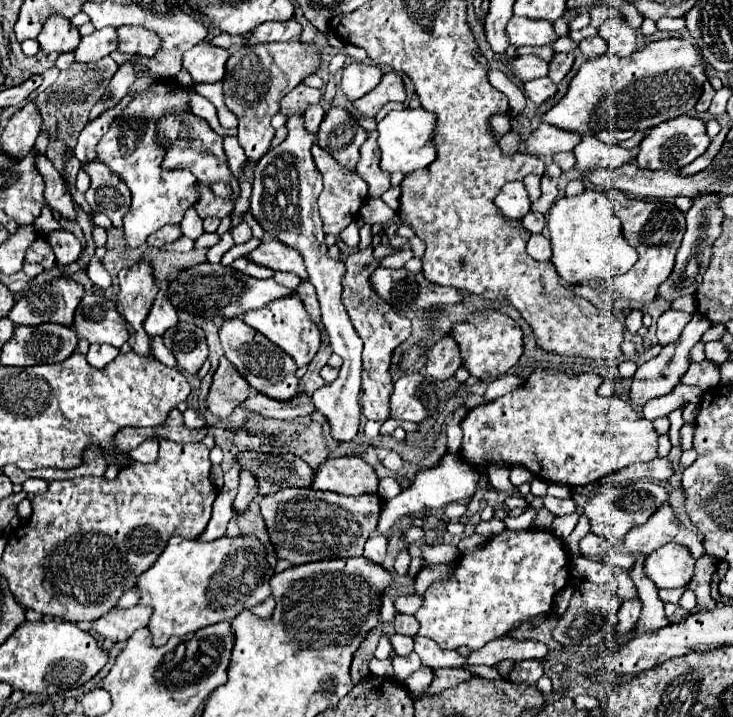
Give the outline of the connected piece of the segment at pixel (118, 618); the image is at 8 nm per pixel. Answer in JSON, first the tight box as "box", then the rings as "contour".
{"box":[90,605,152,643],"contour":[[[134,605],[124,611],[112,609],[108,615],[102,615],[100,619],[94,621],[90,631],[104,639],[112,639],[114,643],[120,643],[130,639],[136,629],[146,627],[150,615],[152,615],[152,609],[140,607],[140,605]]]}

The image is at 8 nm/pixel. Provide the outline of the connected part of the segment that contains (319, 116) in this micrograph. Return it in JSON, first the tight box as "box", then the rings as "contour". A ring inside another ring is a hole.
{"box":[304,103,324,133],"contour":[[[318,103],[318,105],[312,105],[312,107],[308,107],[308,111],[304,113],[304,125],[306,125],[306,129],[308,131],[312,131],[312,133],[316,133],[318,131],[318,127],[320,127],[320,123],[322,123],[322,119],[324,119],[324,109],[322,109],[322,105]]]}

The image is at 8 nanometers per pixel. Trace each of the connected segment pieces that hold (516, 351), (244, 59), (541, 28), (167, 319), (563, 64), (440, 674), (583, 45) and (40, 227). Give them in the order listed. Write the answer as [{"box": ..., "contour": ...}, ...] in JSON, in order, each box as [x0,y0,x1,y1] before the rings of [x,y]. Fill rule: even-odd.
[{"box":[452,311,524,381],"contour":[[[500,311],[468,315],[466,323],[458,323],[452,329],[452,337],[460,347],[462,367],[466,367],[470,375],[480,381],[488,381],[504,375],[508,369],[512,369],[518,363],[520,355],[524,353],[522,329],[514,323],[514,319],[510,319],[508,315],[502,315]]]},{"box":[222,43,318,161],"contour":[[[264,43],[250,45],[234,51],[226,63],[226,75],[222,79],[224,103],[230,113],[238,117],[238,141],[248,161],[258,161],[272,141],[272,127],[260,127],[260,113],[272,113],[272,107],[280,107],[280,101],[310,73],[316,71],[318,49],[306,43]]]},{"box":[506,15,558,47],"contour":[[[516,15],[508,21],[506,35],[510,39],[510,45],[514,45],[514,47],[548,45],[558,39],[558,35],[552,29],[552,23],[524,19],[524,17],[516,17]]]},{"box":[144,297,178,335],"contour":[[[158,297],[148,313],[148,319],[144,321],[144,331],[148,335],[162,335],[168,327],[178,323],[178,311],[170,305],[168,299]]]},{"box":[548,53,574,83],"contour":[[[556,53],[552,57],[552,61],[550,61],[550,73],[548,73],[548,77],[554,83],[560,83],[566,77],[566,73],[570,71],[572,63],[574,63],[574,53]]]},{"box":[424,669,472,695],"contour":[[[434,669],[434,681],[430,685],[430,689],[424,695],[430,693],[440,693],[452,685],[462,683],[464,679],[470,679],[472,675],[466,669]]]},{"box":[578,35,608,59],"contour":[[[598,35],[598,37],[588,37],[588,39],[580,41],[578,49],[582,51],[582,55],[586,59],[596,59],[608,51],[608,43],[604,43],[604,39],[600,39],[600,35]]]},{"box":[34,205,64,235],"contour":[[[44,205],[44,211],[42,211],[40,217],[34,221],[34,227],[36,227],[36,231],[38,231],[40,235],[48,235],[50,231],[64,229],[64,227],[60,225],[60,221],[56,221],[56,219],[52,217],[52,209],[50,209],[48,205]]]}]

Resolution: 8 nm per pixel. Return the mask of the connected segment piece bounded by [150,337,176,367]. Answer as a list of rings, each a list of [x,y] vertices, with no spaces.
[[[150,337],[150,345],[152,345],[152,355],[154,355],[160,363],[170,365],[170,367],[176,367],[176,359],[174,359],[174,355],[164,347],[162,337]]]

